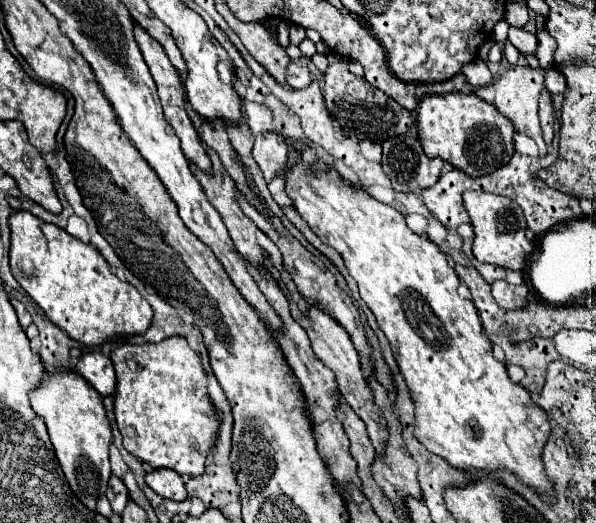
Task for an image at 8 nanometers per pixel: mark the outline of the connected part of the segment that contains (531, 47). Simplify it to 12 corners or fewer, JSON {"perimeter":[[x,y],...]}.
{"perimeter":[[510,27],[508,39],[524,55],[536,51],[536,37]]}

